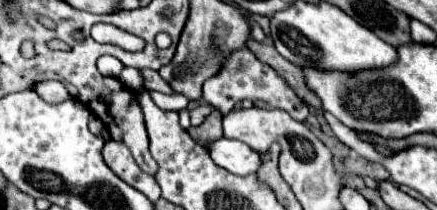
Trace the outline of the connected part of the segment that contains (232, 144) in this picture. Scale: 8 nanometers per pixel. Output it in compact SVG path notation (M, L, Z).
M220 138L218 142L208 146L208 152L218 166L222 166L222 168L226 168L238 176L256 174L258 168L262 166L260 154L238 140Z

